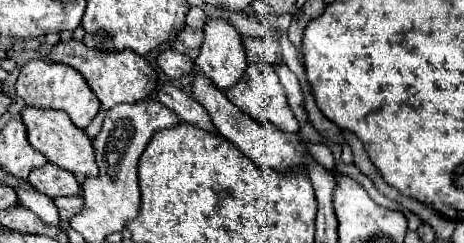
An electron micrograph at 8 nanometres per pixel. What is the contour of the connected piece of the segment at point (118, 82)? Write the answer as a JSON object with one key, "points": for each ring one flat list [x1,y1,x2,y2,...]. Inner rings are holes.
{"points":[[69,40,69,42,55,44,49,54,49,60,65,62,65,64,73,66,75,70,79,70,105,110,111,110,113,106,123,104,123,102,133,104,133,102,149,98,157,90,157,82,159,82,159,76,157,76,155,68,151,66,151,62,131,50,123,50,123,52,115,52,115,54,97,52,97,50,83,46,83,42]]}

